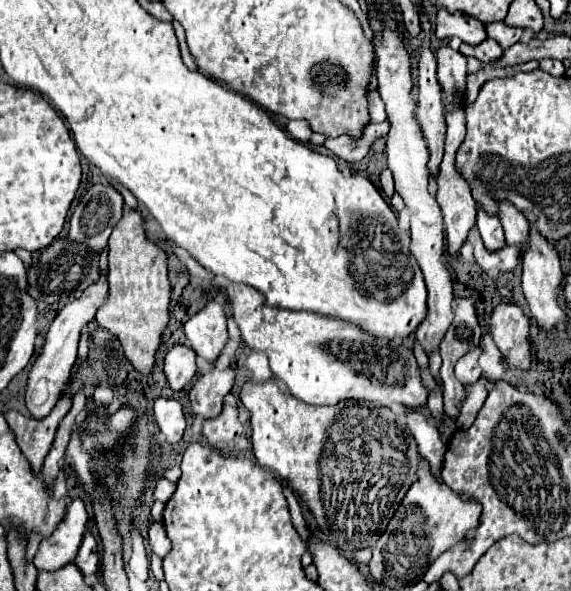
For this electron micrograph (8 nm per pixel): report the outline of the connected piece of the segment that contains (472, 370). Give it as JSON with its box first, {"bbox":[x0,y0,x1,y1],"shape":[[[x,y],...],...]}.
{"bbox":[455,348,481,384],"shape":[[[475,348],[471,352],[467,352],[467,356],[459,358],[459,362],[455,364],[455,376],[459,378],[461,384],[475,384],[481,376],[481,368],[477,364],[477,358],[481,354],[481,348]]]}

